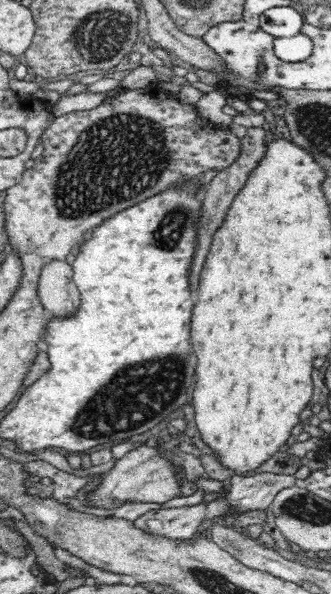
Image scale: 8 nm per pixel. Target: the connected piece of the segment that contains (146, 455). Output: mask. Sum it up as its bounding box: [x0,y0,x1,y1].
[87,445,181,509]

